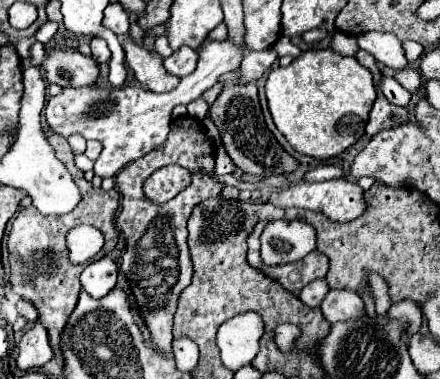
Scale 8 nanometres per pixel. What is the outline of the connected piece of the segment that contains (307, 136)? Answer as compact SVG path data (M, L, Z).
M307 50L289 66L273 68L265 84L265 94L273 122L279 132L289 140L295 150L313 158L331 158L355 144L365 132L365 122L377 98L371 72L363 68L355 58L341 56L333 50Z

